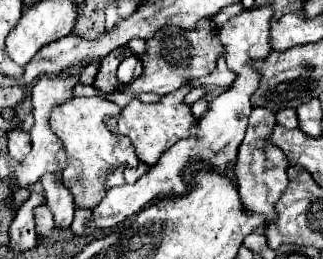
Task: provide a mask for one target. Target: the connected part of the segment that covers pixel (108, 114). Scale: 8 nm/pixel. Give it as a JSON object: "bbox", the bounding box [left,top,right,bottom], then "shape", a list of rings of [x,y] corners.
{"bbox":[51,96,139,210],"shape":[[[103,96],[93,98],[73,98],[57,106],[51,114],[51,128],[59,136],[67,152],[67,168],[63,170],[63,184],[71,190],[77,208],[93,210],[107,194],[105,180],[115,168],[137,168],[139,158],[135,156],[129,138],[115,136],[109,132],[105,122],[121,112],[117,104]]]}

